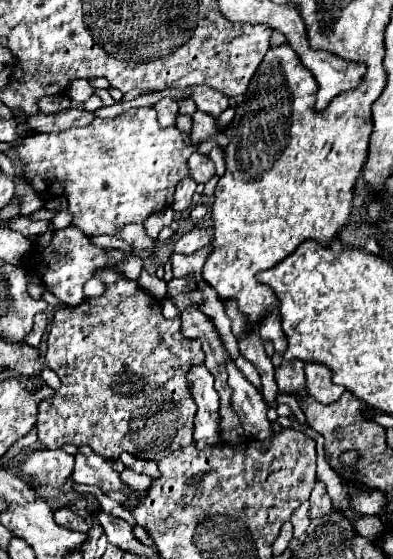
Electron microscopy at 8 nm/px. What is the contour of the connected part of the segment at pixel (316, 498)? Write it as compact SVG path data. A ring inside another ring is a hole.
M316 480L314 484L314 490L310 494L310 518L318 518L318 516L324 516L326 512L332 510L332 502L326 494L326 486L322 480Z

